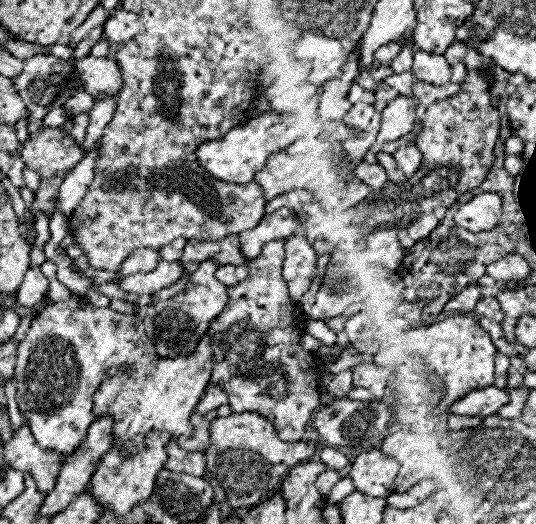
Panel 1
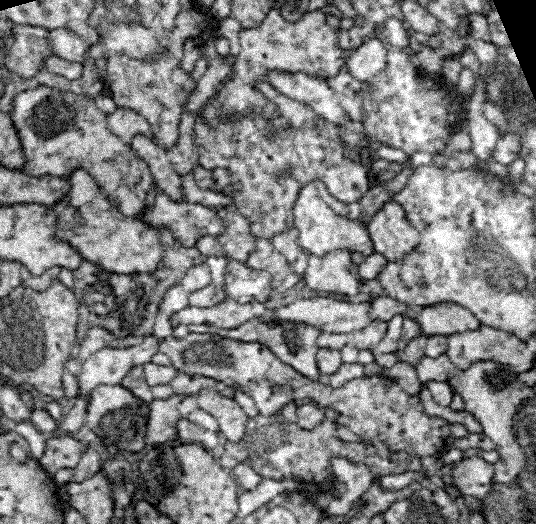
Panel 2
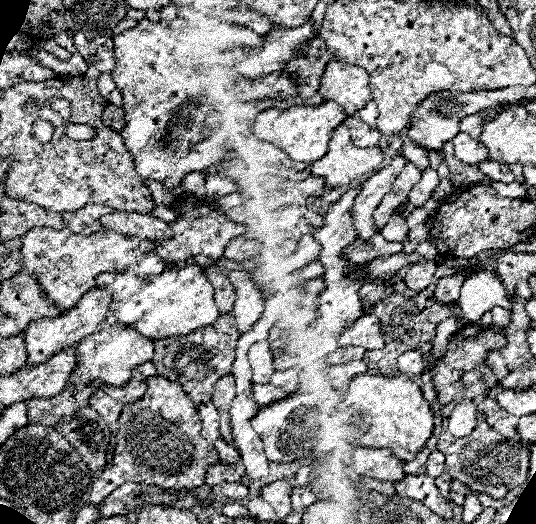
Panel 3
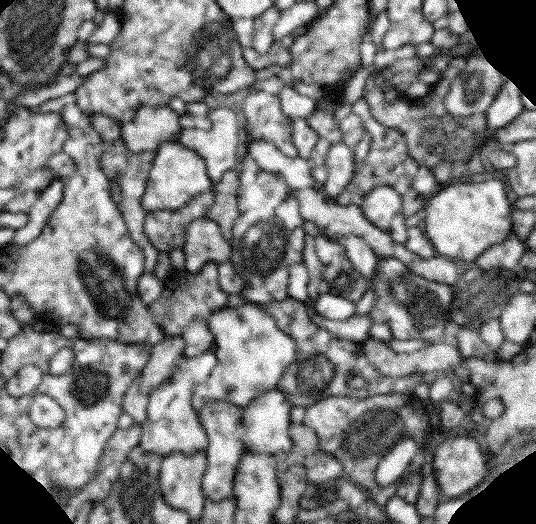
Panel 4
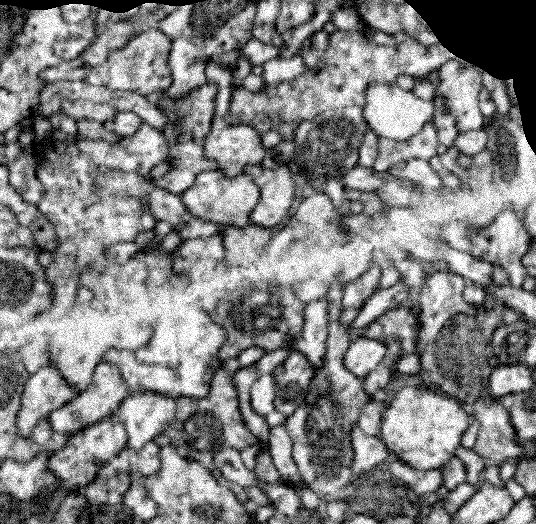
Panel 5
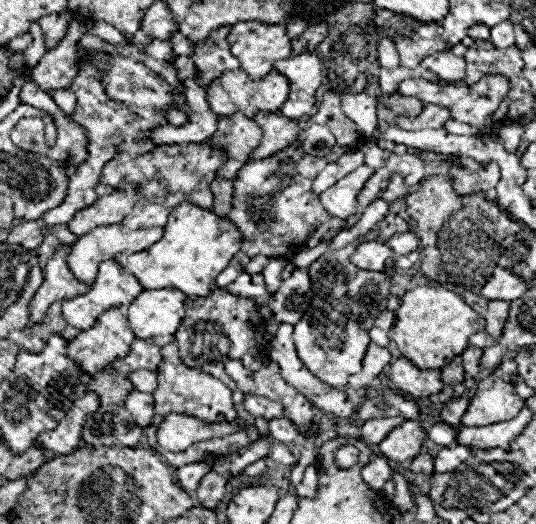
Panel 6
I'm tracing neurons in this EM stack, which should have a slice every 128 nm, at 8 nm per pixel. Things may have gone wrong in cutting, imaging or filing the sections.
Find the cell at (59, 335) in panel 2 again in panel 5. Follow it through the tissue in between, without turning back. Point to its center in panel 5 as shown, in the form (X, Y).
(190, 503)

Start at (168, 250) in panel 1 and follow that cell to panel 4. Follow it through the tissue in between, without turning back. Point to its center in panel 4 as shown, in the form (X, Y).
(150, 288)

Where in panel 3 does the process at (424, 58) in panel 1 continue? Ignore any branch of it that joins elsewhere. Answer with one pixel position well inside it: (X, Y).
(495, 171)

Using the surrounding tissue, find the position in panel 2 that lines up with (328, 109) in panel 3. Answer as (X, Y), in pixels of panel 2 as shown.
(361, 229)

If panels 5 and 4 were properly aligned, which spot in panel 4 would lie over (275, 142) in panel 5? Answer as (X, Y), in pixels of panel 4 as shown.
(174, 98)

